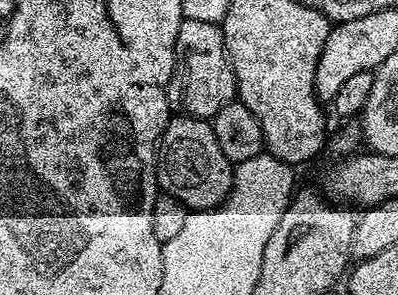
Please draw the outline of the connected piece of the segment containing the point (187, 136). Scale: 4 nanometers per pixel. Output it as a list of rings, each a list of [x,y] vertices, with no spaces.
[[[175,114],[166,124],[160,140],[160,158],[156,163],[156,174],[159,188],[165,194],[176,197],[190,211],[207,211],[210,207],[217,207],[230,194],[230,184],[234,182],[234,167],[220,150],[213,126],[205,119],[194,119],[190,115]]]

